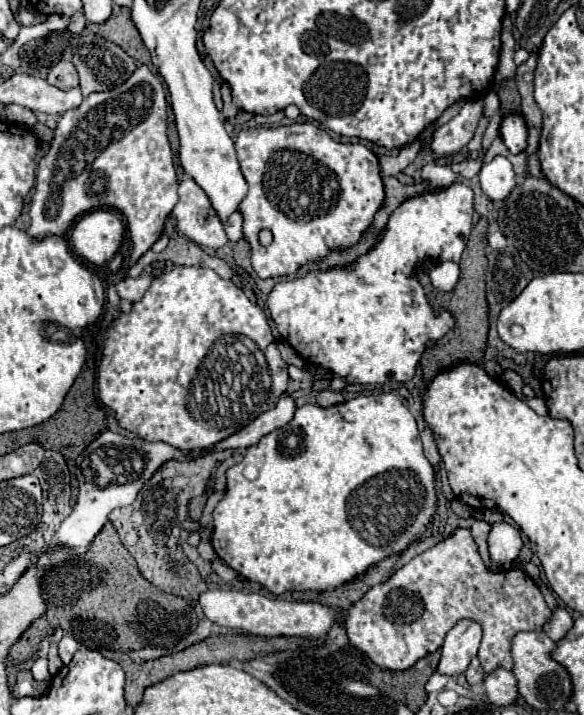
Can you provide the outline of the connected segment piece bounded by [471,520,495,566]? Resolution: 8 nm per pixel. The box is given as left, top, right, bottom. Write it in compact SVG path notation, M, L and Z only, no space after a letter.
M475 520L473 526L471 526L471 532L473 532L473 538L477 540L477 546L479 546L481 558L483 558L489 566L495 566L495 564L491 562L489 546L487 546L487 536L489 536L489 532L491 532L491 524L489 524L489 522L483 522L483 520Z

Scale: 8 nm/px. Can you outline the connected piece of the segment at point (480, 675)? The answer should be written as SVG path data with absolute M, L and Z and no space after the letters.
M477 658L471 660L465 676L467 676L467 682L469 682L471 686L473 686L473 684L481 684L481 682L485 680L485 672L483 672L483 668L481 668L481 664L479 664Z

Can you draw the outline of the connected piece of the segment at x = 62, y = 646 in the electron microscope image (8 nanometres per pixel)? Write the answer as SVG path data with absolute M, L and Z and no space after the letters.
M63 636L61 642L59 642L59 656L61 656L63 664L71 662L75 650L77 650L77 640L73 636Z

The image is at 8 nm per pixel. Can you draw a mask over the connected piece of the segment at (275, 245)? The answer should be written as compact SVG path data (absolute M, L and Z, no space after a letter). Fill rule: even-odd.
M295 122L277 128L247 128L239 132L235 150L241 172L249 184L249 192L239 206L239 212L245 218L243 234L253 250L251 264L261 278L295 274L299 266L323 258L333 248L349 248L351 244L357 244L385 200L377 156L363 144L335 142L315 124ZM263 228L273 234L273 242L269 246L259 244L259 232Z

